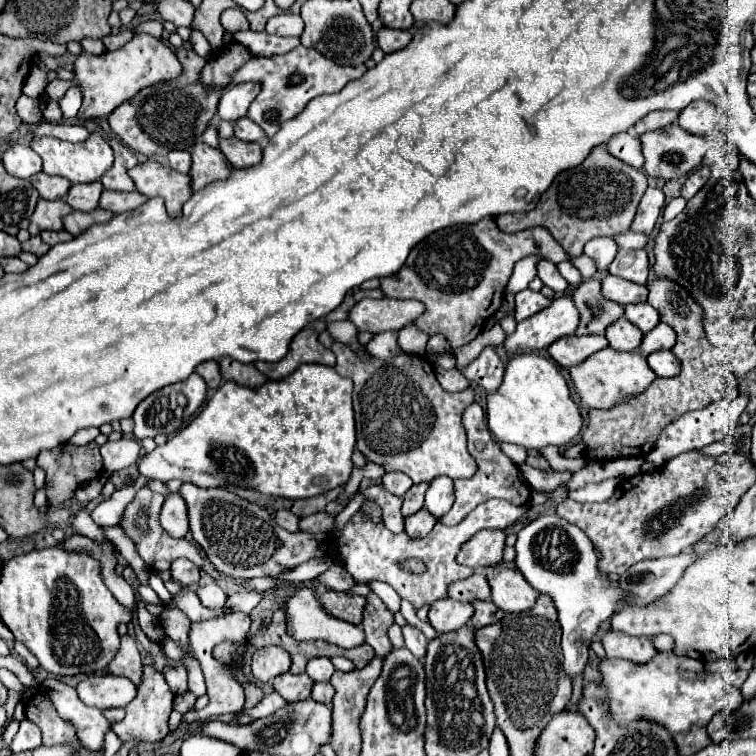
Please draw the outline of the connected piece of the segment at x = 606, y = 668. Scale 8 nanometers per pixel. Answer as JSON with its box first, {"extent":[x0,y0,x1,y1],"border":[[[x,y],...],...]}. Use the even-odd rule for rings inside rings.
{"extent":[600,651,736,735],"border":[[[658,651],[646,665],[636,665],[626,659],[602,659],[600,673],[602,685],[608,691],[610,715],[618,725],[646,719],[662,725],[670,735],[686,733],[694,725],[704,727],[714,713],[730,705],[736,691],[718,673],[706,671],[702,661],[676,657],[670,651]]]}

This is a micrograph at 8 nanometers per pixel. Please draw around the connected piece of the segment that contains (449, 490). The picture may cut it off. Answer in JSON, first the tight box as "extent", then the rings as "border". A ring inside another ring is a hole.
{"extent":[424,477,454,519],"border":[[[436,477],[434,481],[430,481],[430,487],[426,491],[426,501],[424,507],[436,517],[440,519],[454,503],[454,485],[450,477]]]}

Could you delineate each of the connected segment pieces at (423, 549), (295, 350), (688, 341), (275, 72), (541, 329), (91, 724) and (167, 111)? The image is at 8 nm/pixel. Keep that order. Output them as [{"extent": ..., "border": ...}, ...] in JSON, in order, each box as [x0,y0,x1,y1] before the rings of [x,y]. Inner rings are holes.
[{"extent":[330,499,526,609],"border":[[[490,499],[478,505],[474,511],[470,511],[458,525],[446,527],[442,523],[436,523],[434,529],[426,537],[420,537],[420,539],[412,539],[406,533],[394,535],[382,523],[374,525],[368,521],[352,519],[344,527],[340,539],[334,539],[330,543],[332,543],[332,551],[334,547],[336,551],[340,549],[338,555],[344,559],[344,567],[358,581],[358,584],[366,583],[366,581],[386,581],[396,589],[396,593],[402,599],[408,599],[418,609],[422,605],[432,605],[436,599],[444,599],[446,589],[452,581],[466,579],[474,573],[470,567],[456,563],[456,553],[460,551],[462,543],[466,543],[480,529],[506,529],[524,513],[526,513],[524,505],[516,507],[516,505],[508,505],[506,501]],[[406,559],[420,559],[426,565],[426,571],[420,575],[404,571],[400,563],[404,563]]]},{"extent":[254,327,336,379],"border":[[[306,327],[292,339],[290,351],[282,361],[278,361],[278,363],[258,361],[254,365],[258,371],[266,373],[268,379],[282,379],[282,377],[290,375],[302,363],[320,363],[320,365],[332,367],[334,361],[336,361],[334,353],[318,341],[318,333],[310,327]]]},{"extent":[580,279,738,461],"border":[[[654,279],[648,283],[648,303],[660,313],[660,321],[674,327],[678,341],[674,345],[674,355],[682,363],[682,373],[676,377],[656,377],[646,393],[630,397],[610,409],[590,409],[588,425],[582,429],[580,441],[584,443],[584,453],[590,461],[612,461],[618,457],[646,457],[672,421],[688,411],[704,409],[720,399],[734,399],[738,395],[738,379],[728,369],[728,357],[718,351],[704,337],[702,329],[702,309],[680,285],[666,279]]]},{"extent":[232,45,368,137],"border":[[[298,45],[294,51],[286,55],[274,55],[274,57],[252,57],[238,73],[234,73],[232,81],[258,81],[262,85],[260,95],[252,103],[248,117],[256,121],[268,137],[276,135],[280,125],[298,113],[308,105],[318,95],[326,93],[336,93],[340,91],[348,81],[362,77],[368,68],[362,64],[358,67],[346,67],[342,69],[340,65],[334,65],[334,61],[314,53],[314,49],[306,49]]]},{"extent":[504,295,580,353],"border":[[[572,295],[554,297],[546,309],[518,323],[516,331],[506,337],[504,347],[508,353],[536,351],[548,347],[562,335],[574,333],[578,327],[578,319],[580,315]]]},{"extent":[42,677,110,753],"border":[[[48,677],[42,683],[42,689],[50,697],[52,705],[56,707],[58,715],[72,723],[76,729],[78,739],[82,741],[84,749],[90,753],[98,753],[104,747],[104,735],[110,729],[110,723],[102,715],[102,711],[94,707],[86,707],[80,697],[76,695],[76,689],[70,687],[68,683]]]},{"extent":[108,47,220,157],"border":[[[180,47],[176,51],[176,57],[182,65],[180,77],[138,91],[130,101],[116,107],[108,117],[110,129],[134,153],[152,157],[158,151],[174,151],[174,149],[190,151],[190,147],[200,139],[200,135],[204,133],[204,129],[210,125],[212,117],[218,111],[220,93],[210,93],[208,89],[202,89],[198,81],[198,73],[206,65],[206,59],[198,57],[192,49],[186,47]]]}]

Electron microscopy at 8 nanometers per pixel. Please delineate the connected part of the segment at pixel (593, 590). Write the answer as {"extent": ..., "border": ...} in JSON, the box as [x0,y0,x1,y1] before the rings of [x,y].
{"extent":[516,513,626,679],"border":[[[556,513],[540,515],[530,521],[516,533],[516,569],[524,579],[540,593],[548,593],[558,609],[558,619],[562,627],[562,653],[564,653],[564,671],[570,679],[584,673],[588,663],[588,649],[594,633],[602,621],[614,615],[616,603],[626,597],[622,589],[608,575],[598,571],[598,559],[594,553],[592,541],[576,525],[570,525],[566,519]]]}

